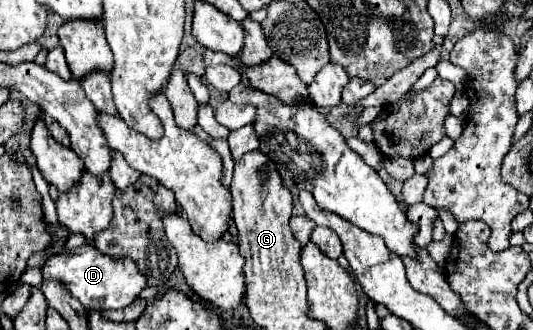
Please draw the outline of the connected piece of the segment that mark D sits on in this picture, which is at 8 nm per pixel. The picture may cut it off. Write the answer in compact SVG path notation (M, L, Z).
M83 244L71 252L49 256L41 266L43 280L59 280L85 310L119 310L135 302L137 294L147 286L145 276L137 272L137 264L129 258L111 258L97 252L95 246Z

